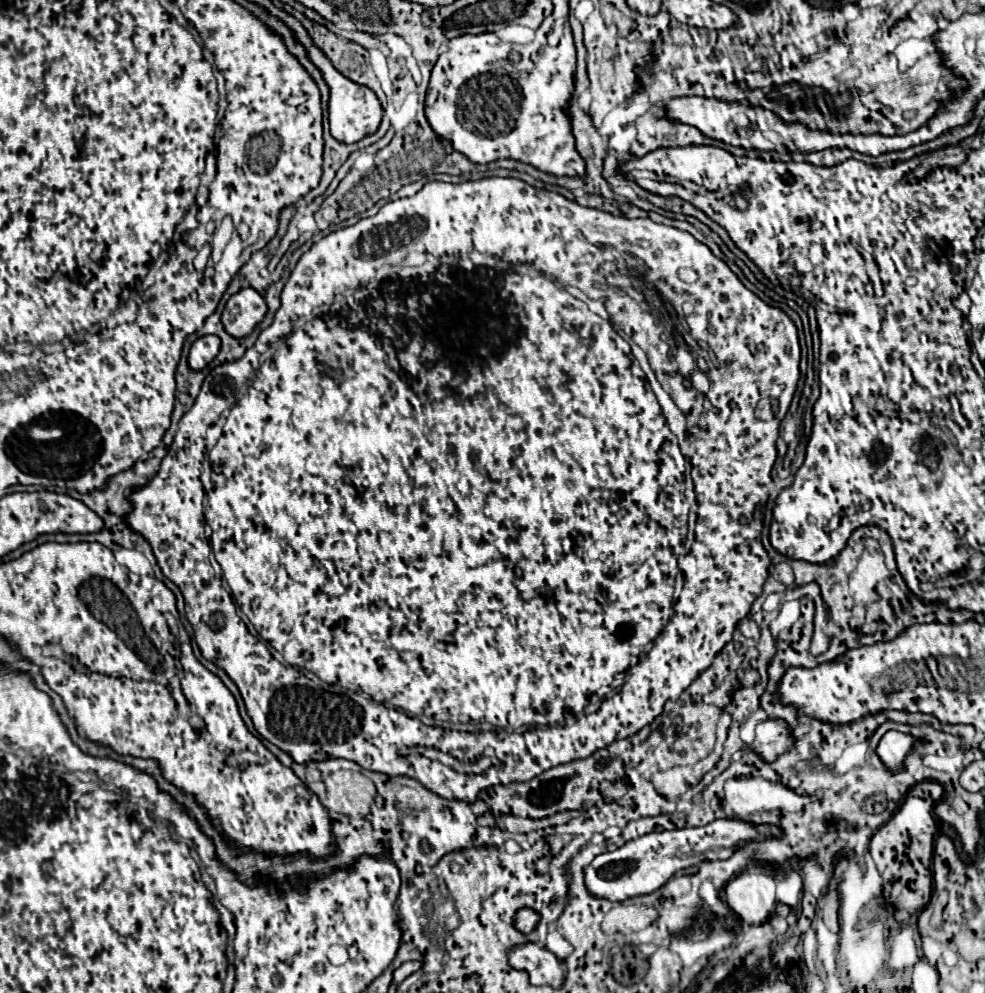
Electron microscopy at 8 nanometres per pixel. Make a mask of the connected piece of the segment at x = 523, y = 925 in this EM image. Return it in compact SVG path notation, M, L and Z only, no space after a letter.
M520 908L514 914L514 928L522 934L532 932L538 926L538 922L540 922L540 914L532 908Z

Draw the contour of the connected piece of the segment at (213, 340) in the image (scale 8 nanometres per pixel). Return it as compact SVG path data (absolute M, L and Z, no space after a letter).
M202 336L198 338L192 348L190 348L190 354L188 354L188 366L192 370L204 370L218 354L218 348L220 348L220 340L218 336Z

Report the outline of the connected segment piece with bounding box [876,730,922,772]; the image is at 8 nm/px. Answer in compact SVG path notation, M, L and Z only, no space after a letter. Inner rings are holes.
M890 730L886 732L880 742L878 742L878 748L876 748L876 754L880 758L880 762L892 770L892 772L898 772L904 768L904 760L906 756L910 754L910 750L922 742L920 738L912 736L912 734L904 734L904 732L896 732L896 730Z

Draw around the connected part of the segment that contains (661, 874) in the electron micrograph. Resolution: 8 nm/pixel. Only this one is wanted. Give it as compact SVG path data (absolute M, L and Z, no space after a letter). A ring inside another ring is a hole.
M714 820L700 828L650 832L626 842L614 852L604 852L596 856L586 868L584 878L588 890L594 896L622 902L626 898L658 890L670 880L670 876L674 876L674 872L682 868L690 868L706 860L726 860L748 842L764 842L770 838L782 838L782 830L772 824L752 824L744 820Z

